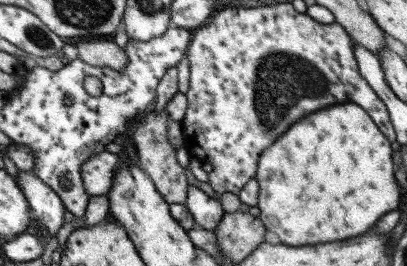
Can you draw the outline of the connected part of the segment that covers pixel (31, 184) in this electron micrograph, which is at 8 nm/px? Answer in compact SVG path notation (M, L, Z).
M19 173L19 187L23 189L23 197L29 203L29 209L33 213L33 219L45 227L45 231L53 237L57 231L65 225L65 209L57 193L51 191L51 187L43 185L39 177L29 173Z

